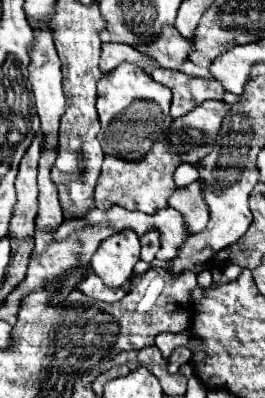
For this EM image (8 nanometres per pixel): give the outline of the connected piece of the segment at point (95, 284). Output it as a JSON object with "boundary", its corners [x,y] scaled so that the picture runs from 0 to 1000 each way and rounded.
{"boundary":[[[332,686],[332,696],[294,716],[294,726],[302,726],[317,741],[355,746],[355,751],[392,756],[392,761],[438,761],[438,756],[453,756],[453,751],[475,741],[460,726],[400,721],[362,686]]]}

